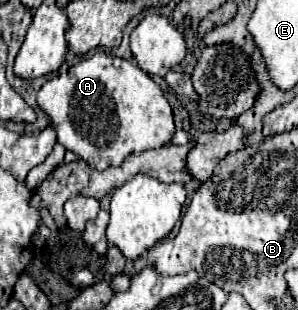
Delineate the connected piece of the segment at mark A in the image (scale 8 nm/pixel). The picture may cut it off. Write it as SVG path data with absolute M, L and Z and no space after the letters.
M102 51L94 53L88 59L82 59L78 65L46 81L38 93L38 105L50 117L58 133L58 143L62 143L68 151L76 153L96 171L120 165L130 153L142 153L148 149L164 147L172 141L176 131L172 107L166 101L162 89L152 81L152 77L140 67L136 67L132 61L112 57Z

